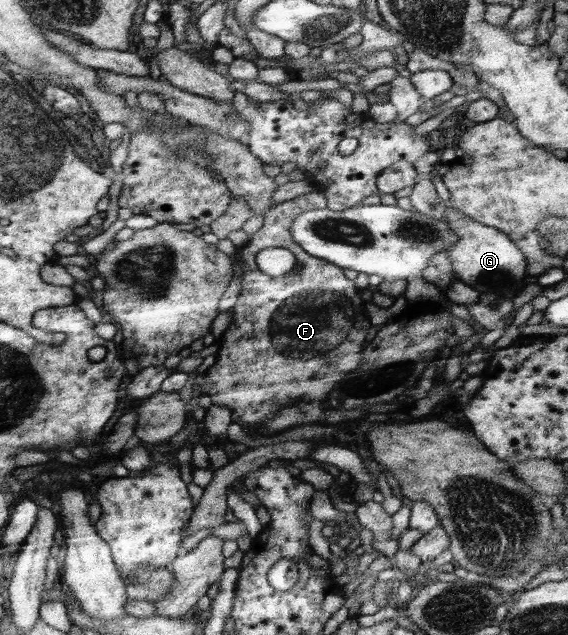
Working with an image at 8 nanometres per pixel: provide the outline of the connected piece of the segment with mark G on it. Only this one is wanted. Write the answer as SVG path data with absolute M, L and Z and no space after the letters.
M450 204L447 205L444 216L452 230L460 237L456 245L452 245L447 251L454 267L454 274L480 295L495 293L512 301L513 297L521 294L523 287L526 287L527 283L523 283L523 279L530 279L528 263L521 248L517 247L505 232L483 225Z

